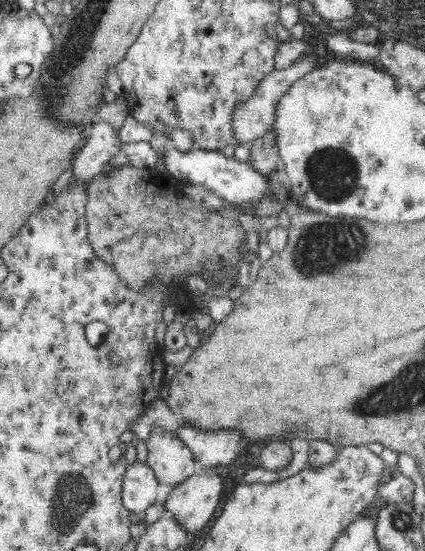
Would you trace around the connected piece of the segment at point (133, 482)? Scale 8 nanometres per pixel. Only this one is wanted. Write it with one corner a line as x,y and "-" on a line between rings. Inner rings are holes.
136,460
127,467
123,478
122,500
130,512
141,513
162,499
163,487
155,471
147,464

